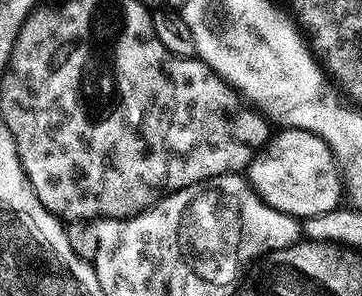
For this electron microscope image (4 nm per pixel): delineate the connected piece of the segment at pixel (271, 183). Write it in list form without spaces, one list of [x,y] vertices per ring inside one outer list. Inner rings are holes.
[[[286,127],[278,132],[273,134],[272,140],[265,146],[264,152],[255,156],[248,166],[248,180],[254,190],[273,209],[278,209],[290,217],[305,219],[305,217],[322,217],[324,215],[326,217],[334,213],[343,204],[342,189],[344,193],[344,177],[340,172],[338,159],[334,157],[334,150],[328,143],[324,143],[324,139],[303,129]]]

